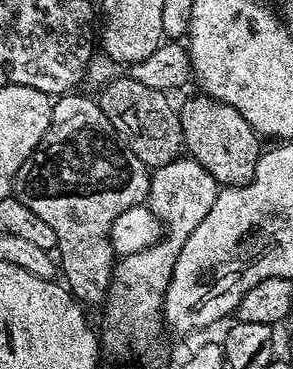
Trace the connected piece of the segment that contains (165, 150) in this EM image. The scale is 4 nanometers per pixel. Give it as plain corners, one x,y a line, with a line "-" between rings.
129,75
113,79
100,91
102,93
98,95
97,102
112,125
116,139
148,170
164,167
182,156
185,148
179,112
175,105
171,105
166,92
141,85

